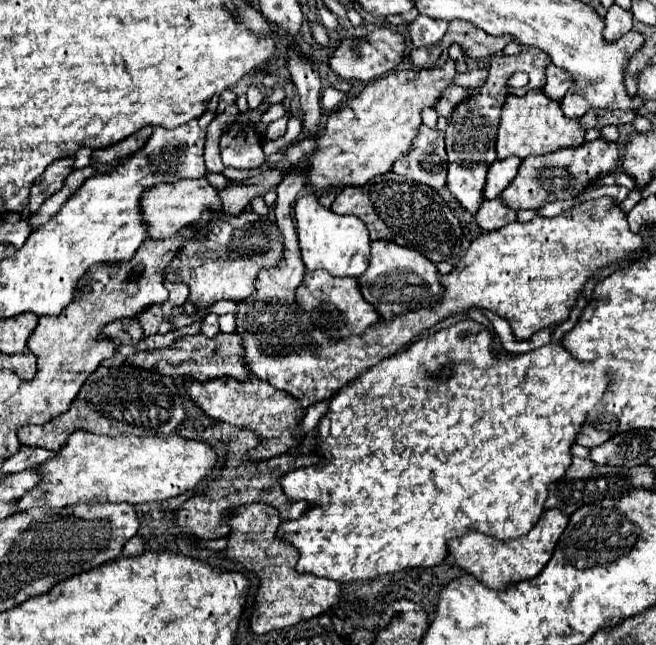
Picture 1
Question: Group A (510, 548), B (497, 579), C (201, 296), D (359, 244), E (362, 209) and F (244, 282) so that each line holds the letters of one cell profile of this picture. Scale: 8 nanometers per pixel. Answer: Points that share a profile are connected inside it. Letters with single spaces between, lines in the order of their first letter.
A B
C F
D
E

